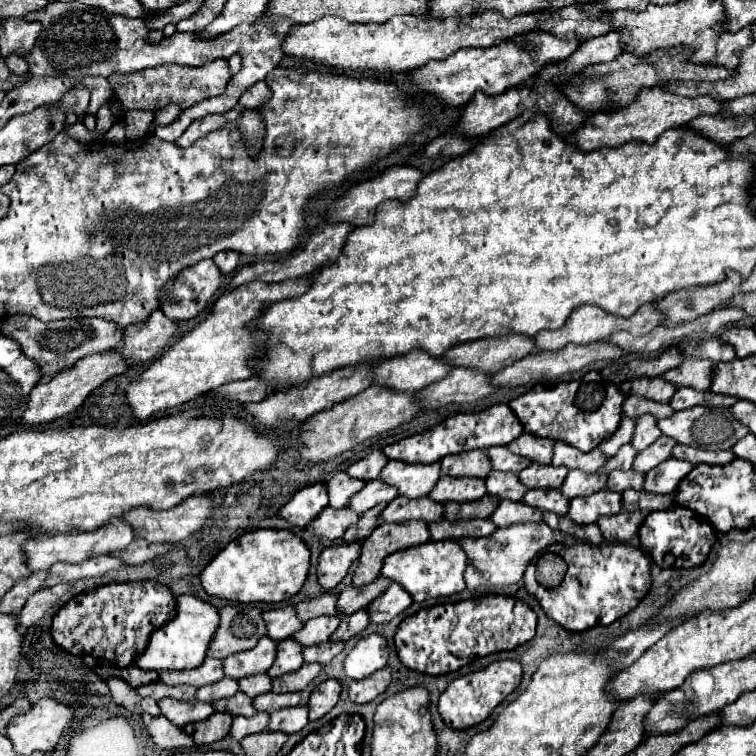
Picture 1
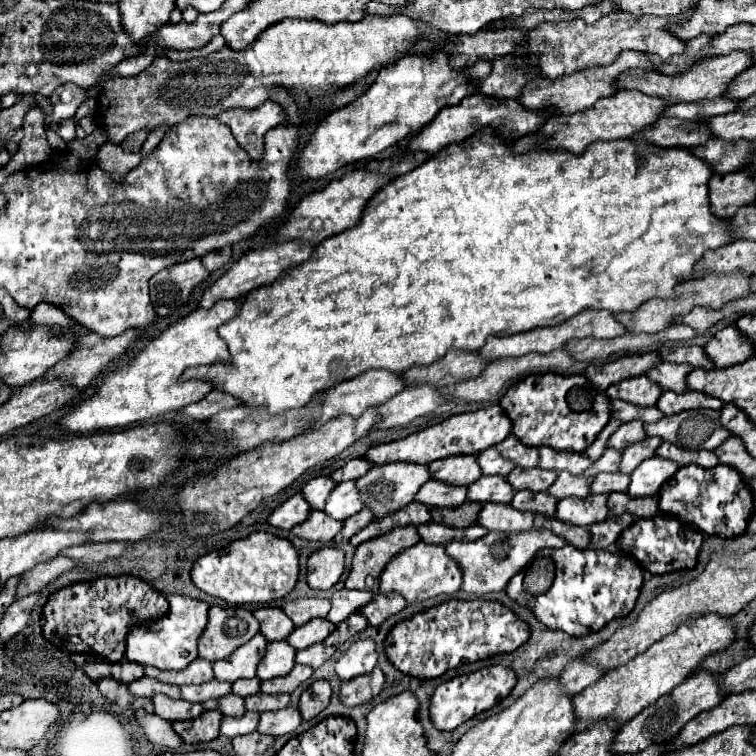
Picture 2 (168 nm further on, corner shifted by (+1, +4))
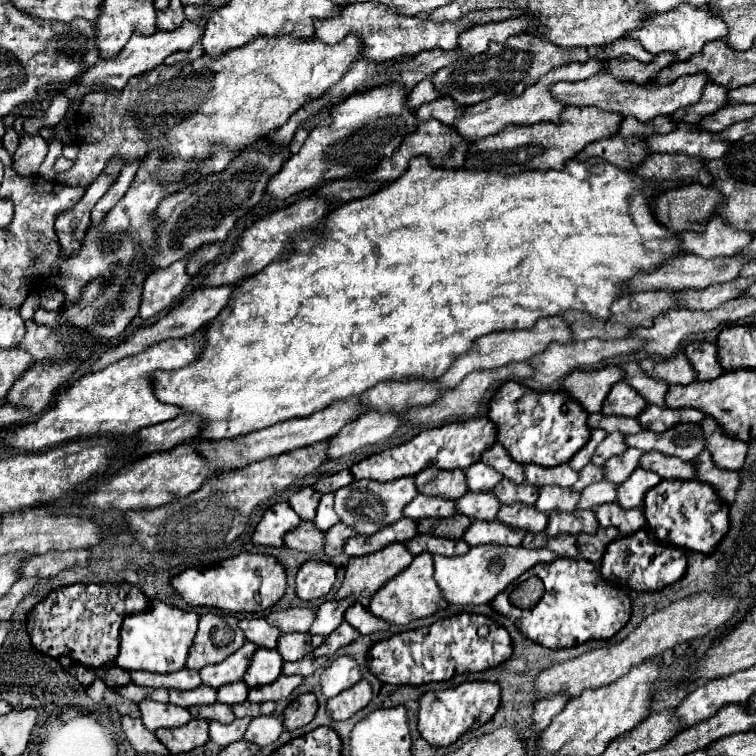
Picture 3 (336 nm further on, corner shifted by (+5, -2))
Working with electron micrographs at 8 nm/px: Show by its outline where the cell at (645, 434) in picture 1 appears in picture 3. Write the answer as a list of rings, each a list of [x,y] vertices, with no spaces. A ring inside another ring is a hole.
[[[613,432],[613,434],[607,434],[607,438],[597,446],[595,450],[595,456],[593,456],[593,464],[597,466],[603,466],[611,456],[619,456],[627,450],[627,442],[625,442],[625,436],[619,434],[619,432]]]

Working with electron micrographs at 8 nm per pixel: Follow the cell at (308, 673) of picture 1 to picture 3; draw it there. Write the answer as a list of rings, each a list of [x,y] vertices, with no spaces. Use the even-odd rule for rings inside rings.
[[[279,676],[275,682],[265,684],[265,686],[257,686],[249,690],[249,700],[251,702],[267,702],[267,700],[283,700],[287,698],[299,684],[303,682],[303,676]]]

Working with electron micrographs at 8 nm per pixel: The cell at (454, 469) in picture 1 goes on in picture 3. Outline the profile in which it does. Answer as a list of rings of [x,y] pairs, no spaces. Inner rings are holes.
[[[425,468],[415,476],[415,480],[417,490],[427,496],[445,496],[449,500],[457,500],[469,490],[463,470]]]

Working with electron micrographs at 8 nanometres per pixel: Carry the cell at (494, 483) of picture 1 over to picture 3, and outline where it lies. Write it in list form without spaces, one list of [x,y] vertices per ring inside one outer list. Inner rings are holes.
[[[467,492],[457,500],[457,510],[469,518],[477,520],[495,520],[501,502],[493,492]]]

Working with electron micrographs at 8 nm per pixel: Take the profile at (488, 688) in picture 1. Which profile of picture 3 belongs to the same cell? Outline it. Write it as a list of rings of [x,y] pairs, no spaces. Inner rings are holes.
[[[473,680],[463,682],[449,690],[427,692],[419,698],[419,732],[433,746],[449,746],[467,730],[473,730],[479,724],[491,720],[499,704],[501,704],[501,688],[497,682]]]

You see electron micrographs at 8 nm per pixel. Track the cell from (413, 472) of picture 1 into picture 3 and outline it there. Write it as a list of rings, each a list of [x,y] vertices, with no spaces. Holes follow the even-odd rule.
[[[413,476],[395,478],[389,482],[377,480],[353,480],[351,484],[339,488],[335,492],[335,512],[339,514],[343,524],[353,526],[359,534],[373,534],[399,518],[403,518],[403,508],[419,494]]]

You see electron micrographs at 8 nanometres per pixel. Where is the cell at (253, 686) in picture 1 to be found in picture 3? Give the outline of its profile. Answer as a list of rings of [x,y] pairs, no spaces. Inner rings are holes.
[[[233,682],[233,684],[221,686],[217,690],[217,698],[219,698],[219,702],[225,702],[225,704],[233,706],[233,704],[245,702],[247,700],[247,692],[249,692],[249,688],[247,688],[245,682]]]

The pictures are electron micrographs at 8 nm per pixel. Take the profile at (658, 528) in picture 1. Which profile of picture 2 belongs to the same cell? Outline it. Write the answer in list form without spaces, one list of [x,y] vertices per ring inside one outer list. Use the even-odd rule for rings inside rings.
[[[657,514],[653,518],[635,520],[633,526],[629,526],[629,530],[625,530],[625,534],[621,534],[621,538],[617,540],[617,548],[625,550],[627,554],[633,554],[633,558],[637,558],[637,564],[643,570],[649,570],[651,574],[669,574],[693,568],[697,564],[701,542],[703,542],[701,532],[693,532],[689,526],[681,524],[673,516]]]

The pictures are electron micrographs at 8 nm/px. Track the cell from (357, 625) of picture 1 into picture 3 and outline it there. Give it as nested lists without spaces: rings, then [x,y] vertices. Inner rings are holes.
[[[343,622],[335,632],[331,632],[325,638],[325,642],[319,648],[313,650],[313,656],[333,656],[339,648],[351,644],[355,638],[359,638],[359,632],[351,624]]]

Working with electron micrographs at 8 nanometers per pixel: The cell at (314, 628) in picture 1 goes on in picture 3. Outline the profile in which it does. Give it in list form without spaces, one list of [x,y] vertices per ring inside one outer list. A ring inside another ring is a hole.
[[[281,634],[277,642],[277,652],[283,660],[301,660],[313,652],[311,634]]]

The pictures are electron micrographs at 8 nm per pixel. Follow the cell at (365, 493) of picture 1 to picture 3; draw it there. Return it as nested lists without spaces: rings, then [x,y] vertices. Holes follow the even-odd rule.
[[[323,494],[321,502],[319,502],[319,508],[317,508],[317,516],[315,516],[315,520],[313,520],[313,524],[315,524],[319,530],[323,530],[323,532],[327,532],[333,524],[339,522],[339,516],[337,516],[335,510],[333,510],[333,500],[335,500],[333,494]]]

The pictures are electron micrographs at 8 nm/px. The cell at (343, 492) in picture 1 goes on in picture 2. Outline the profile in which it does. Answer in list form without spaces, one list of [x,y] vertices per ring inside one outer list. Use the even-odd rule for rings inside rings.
[[[319,476],[319,478],[313,478],[309,480],[305,486],[303,486],[303,498],[309,502],[309,506],[313,510],[323,510],[325,508],[325,498],[329,496],[329,492],[333,490],[333,486],[337,486],[331,478],[327,476]]]

